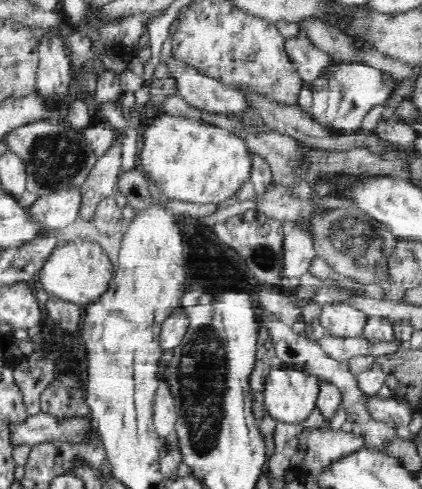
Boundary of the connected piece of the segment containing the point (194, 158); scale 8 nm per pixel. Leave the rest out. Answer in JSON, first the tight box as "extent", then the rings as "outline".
{"extent":[140,115,253,204],"outline":[[[158,115],[143,135],[140,163],[171,200],[223,204],[237,195],[253,171],[253,152],[236,133],[182,116]]]}

